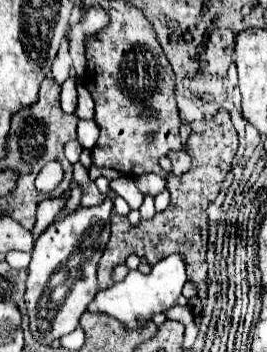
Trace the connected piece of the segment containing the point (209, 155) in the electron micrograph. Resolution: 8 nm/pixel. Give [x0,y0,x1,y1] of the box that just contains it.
[98,112,238,298]

